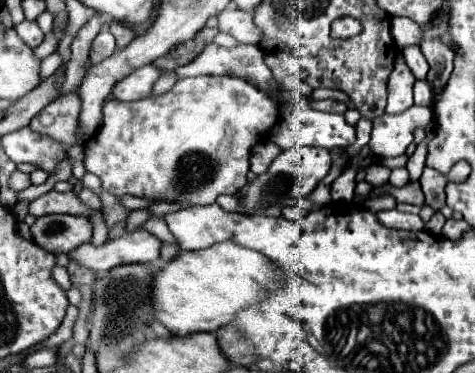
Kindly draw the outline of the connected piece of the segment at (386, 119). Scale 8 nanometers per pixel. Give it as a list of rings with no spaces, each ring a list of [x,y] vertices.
[[[411,106],[403,114],[383,114],[377,118],[377,128],[371,132],[371,150],[379,158],[401,156],[413,142],[415,128],[427,128],[433,120],[429,106]]]

